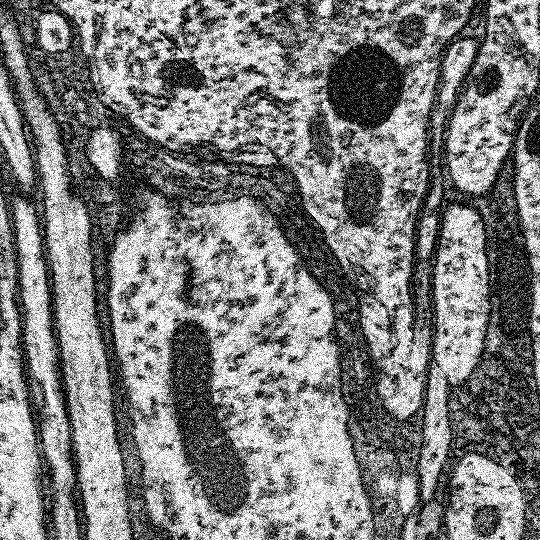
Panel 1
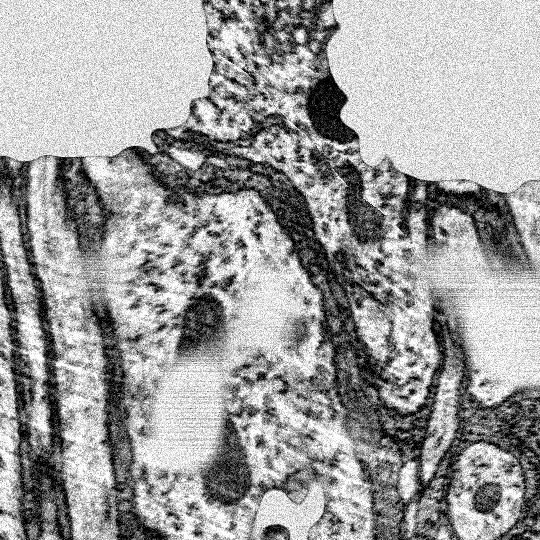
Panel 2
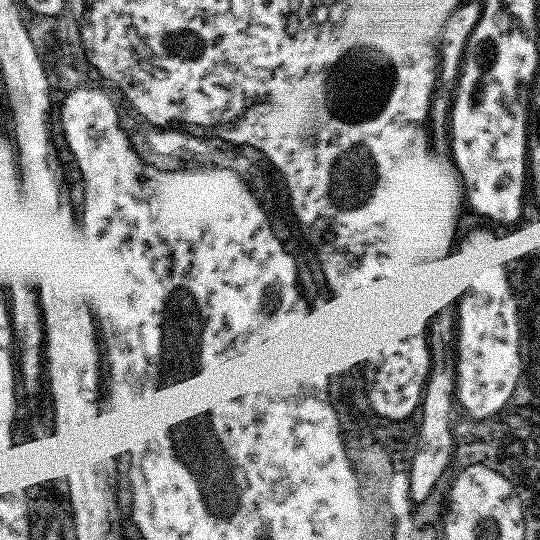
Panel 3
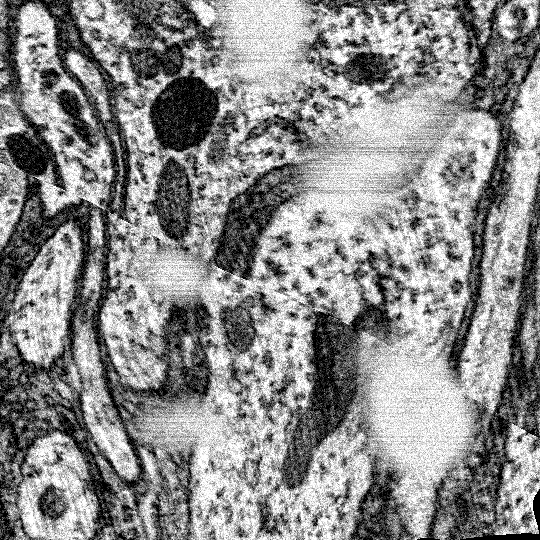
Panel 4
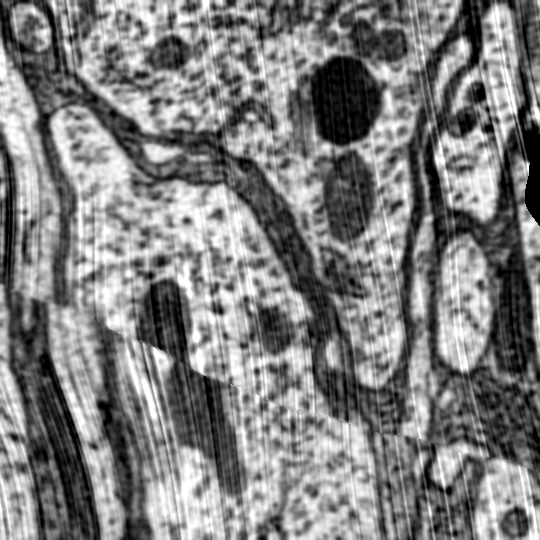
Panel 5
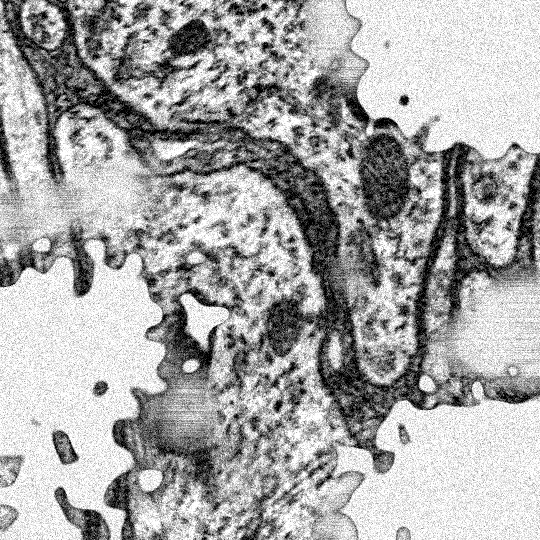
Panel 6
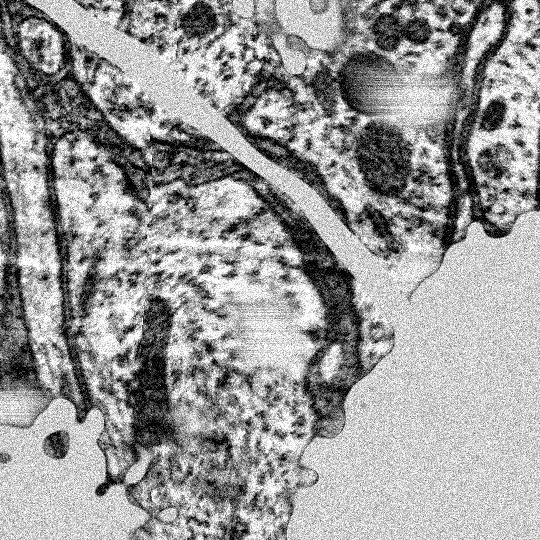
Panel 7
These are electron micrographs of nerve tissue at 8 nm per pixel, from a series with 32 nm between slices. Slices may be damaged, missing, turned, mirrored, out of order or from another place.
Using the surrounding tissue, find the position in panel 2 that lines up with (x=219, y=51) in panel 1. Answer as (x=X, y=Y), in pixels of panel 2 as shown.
(x=217, y=43)

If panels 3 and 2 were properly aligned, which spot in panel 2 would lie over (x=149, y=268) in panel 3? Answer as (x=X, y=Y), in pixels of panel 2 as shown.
(x=178, y=278)

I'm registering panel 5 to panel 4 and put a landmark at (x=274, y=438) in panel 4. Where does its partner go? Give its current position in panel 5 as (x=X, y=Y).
(x=265, y=444)

